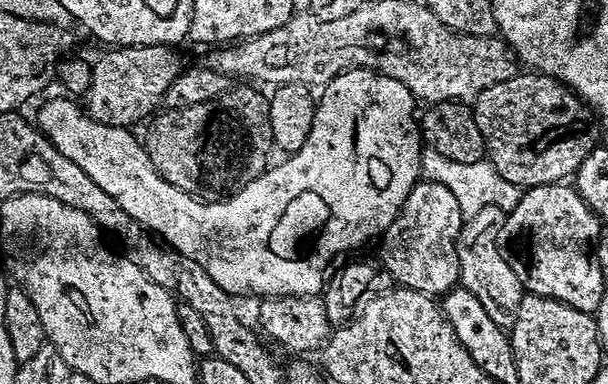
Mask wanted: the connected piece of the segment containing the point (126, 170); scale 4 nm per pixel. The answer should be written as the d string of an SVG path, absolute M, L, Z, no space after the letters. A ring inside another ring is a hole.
M351 70L335 76L329 84L325 85L324 92L326 92L326 97L323 100L321 97L316 104L316 118L312 122L310 142L302 147L301 152L295 152L292 158L286 158L286 161L279 168L271 167L268 174L257 176L254 183L246 185L243 191L236 192L229 198L219 198L209 202L196 196L189 196L184 190L180 190L166 181L152 166L143 141L139 137L137 140L132 134L133 131L116 125L101 124L89 115L81 103L73 104L75 102L73 99L48 101L39 110L36 124L42 135L47 136L54 143L56 150L60 150L60 154L64 154L64 158L72 158L72 162L76 162L76 166L80 166L80 170L84 170L84 174L88 174L88 178L92 178L92 182L96 182L96 186L100 186L100 190L108 190L108 194L112 194L112 198L116 198L119 206L128 210L128 214L132 214L132 218L136 218L136 222L147 225L150 231L163 241L172 242L172 247L179 256L186 256L189 260L197 262L206 271L208 278L212 278L212 282L217 288L223 288L224 291L229 292L236 298L239 298L238 296L250 296L253 292L258 295L258 298L308 296L314 290L310 288L317 286L318 279L321 278L322 271L326 268L326 263L341 248L350 248L357 240L368 239L373 232L375 234L381 233L385 225L397 218L398 210L406 200L406 193L414 189L416 162L421 161L424 147L421 135L418 135L420 124L416 119L416 112L414 116L416 101L414 95L404 86L404 82L389 80L388 77L380 75L379 72Z

